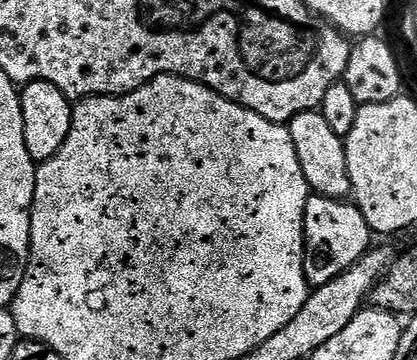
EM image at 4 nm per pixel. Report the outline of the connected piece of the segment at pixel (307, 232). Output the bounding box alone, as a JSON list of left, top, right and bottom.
[304,196,373,286]

